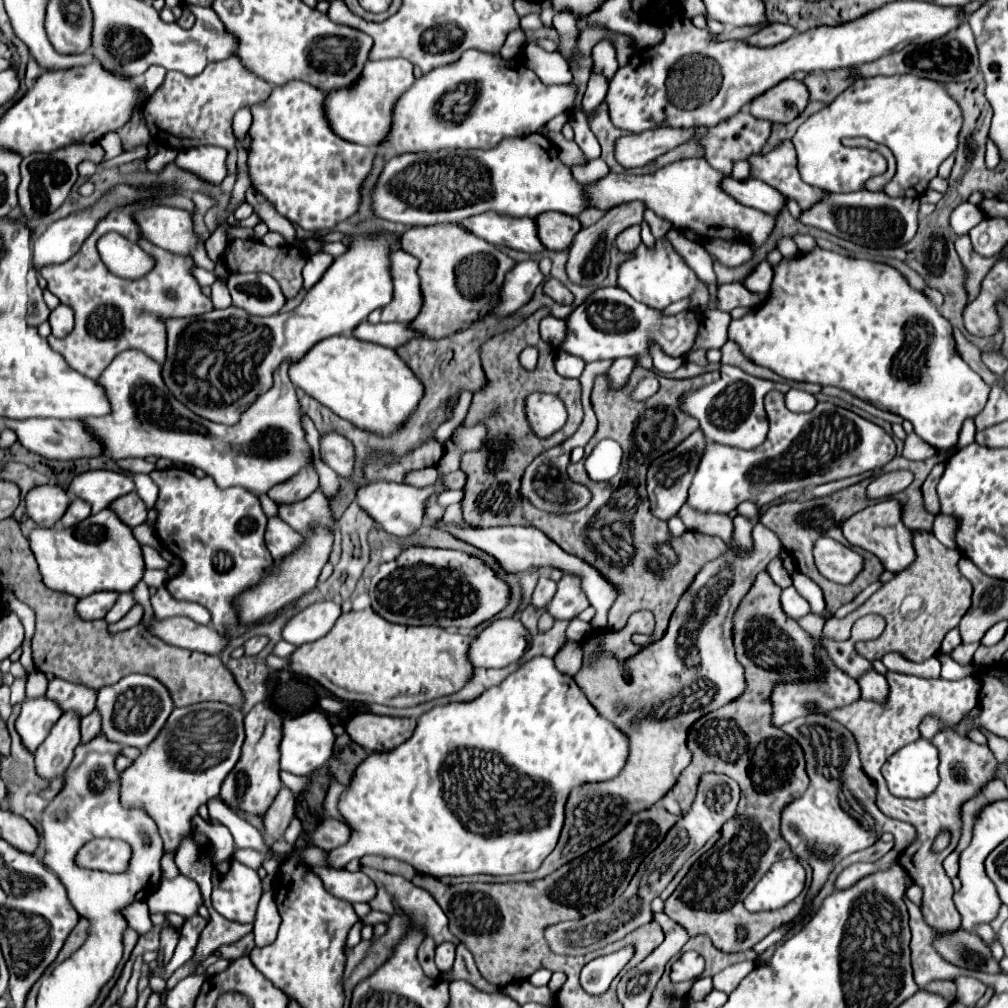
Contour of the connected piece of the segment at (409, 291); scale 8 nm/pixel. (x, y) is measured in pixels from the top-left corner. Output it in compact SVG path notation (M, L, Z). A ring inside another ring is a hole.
M394 250L392 252L392 280L394 280L394 300L390 306L384 306L376 312L372 312L368 316L368 322L376 324L376 322L412 322L418 312L420 312L420 304L422 304L422 296L420 296L420 280L416 274L418 268L418 260L414 256L404 254L402 250Z

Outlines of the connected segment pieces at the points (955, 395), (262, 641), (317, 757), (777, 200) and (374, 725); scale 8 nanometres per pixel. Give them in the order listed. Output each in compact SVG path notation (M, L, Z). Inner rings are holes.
M814 248L810 252L800 252L794 258L782 258L782 262L774 266L774 280L772 280L768 298L762 304L758 304L756 310L750 310L746 316L730 322L728 340L734 340L740 348L740 352L748 360L752 360L758 366L770 368L772 372L776 372L778 376L782 376L786 380L812 382L812 384L820 384L820 386L836 386L836 388L850 392L852 396L856 396L860 400L866 400L868 404L872 404L880 410L886 410L886 412L902 416L904 420L910 420L914 426L914 432L924 442L928 442L930 446L934 446L938 450L948 450L956 446L962 422L970 416L976 416L984 408L984 404L988 400L988 392L990 392L990 386L958 356L958 352L954 348L950 322L938 314L938 310L932 306L932 302L928 300L928 296L924 292L912 288L908 284L908 280L896 268L892 268L888 264L848 258L848 256L842 256L842 254L836 254L830 250L822 250L822 248Z
M256 636L256 638L246 640L246 642L242 644L242 646L244 646L244 656L254 656L254 654L258 654L258 652L266 646L266 642L268 642L266 636Z
M312 710L296 718L286 718L282 724L282 740L280 740L280 768L296 776L308 776L330 760L332 748L334 748L334 732L324 712Z
M726 176L720 182L720 188L732 196L734 200L738 200L744 206L762 210L766 214L778 214L780 208L786 204L786 198L780 192L774 192L774 188L770 188L768 184L764 184L762 180L750 178L750 180L734 180L732 176Z
M364 712L348 718L344 730L356 744L372 752L396 748L396 744L402 744L402 740L412 736L414 726L416 718L392 718Z

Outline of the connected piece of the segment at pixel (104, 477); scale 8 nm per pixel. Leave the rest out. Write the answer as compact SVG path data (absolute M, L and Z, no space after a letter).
M88 470L70 482L70 492L92 506L92 514L104 510L112 500L134 490L134 480L128 474L112 470Z

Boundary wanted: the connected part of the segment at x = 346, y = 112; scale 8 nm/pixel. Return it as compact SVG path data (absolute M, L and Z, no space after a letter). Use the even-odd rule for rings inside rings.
M396 58L364 64L360 80L352 82L346 88L330 90L324 100L324 114L328 118L332 132L346 142L376 148L376 144L384 138L384 132L388 132L392 104L396 102L396 96L400 96L400 92L408 90L412 84L414 74L412 64L408 60Z

